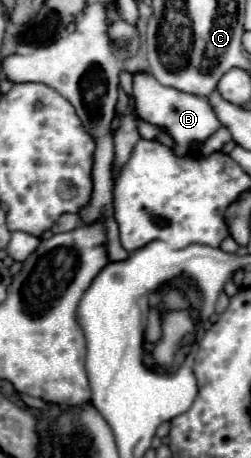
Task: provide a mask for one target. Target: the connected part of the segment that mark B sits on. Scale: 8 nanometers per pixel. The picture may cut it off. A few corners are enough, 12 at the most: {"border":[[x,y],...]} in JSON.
{"border":[[133,76],[137,114],[167,130],[185,156],[221,122],[205,98]]}

